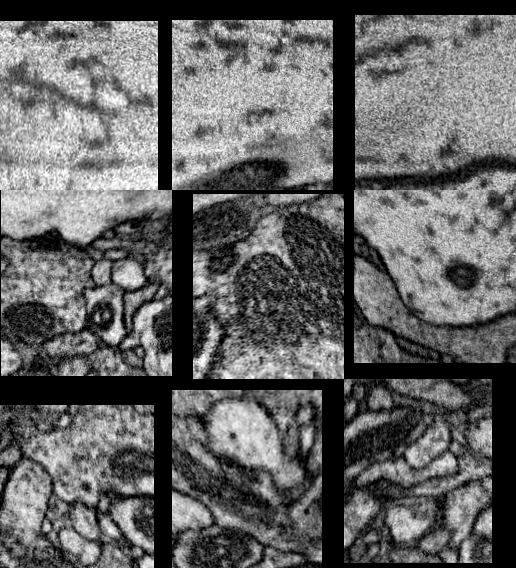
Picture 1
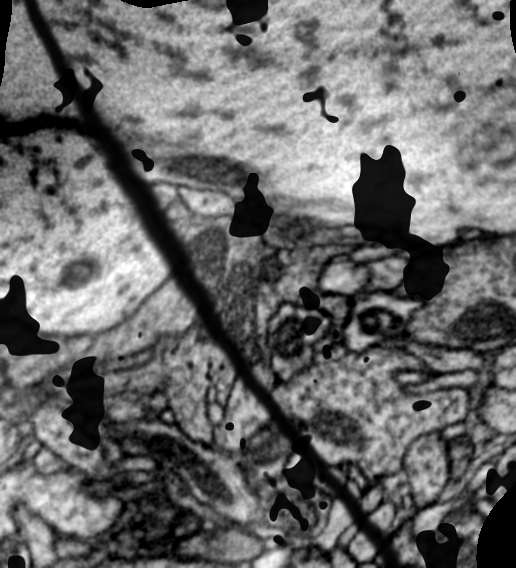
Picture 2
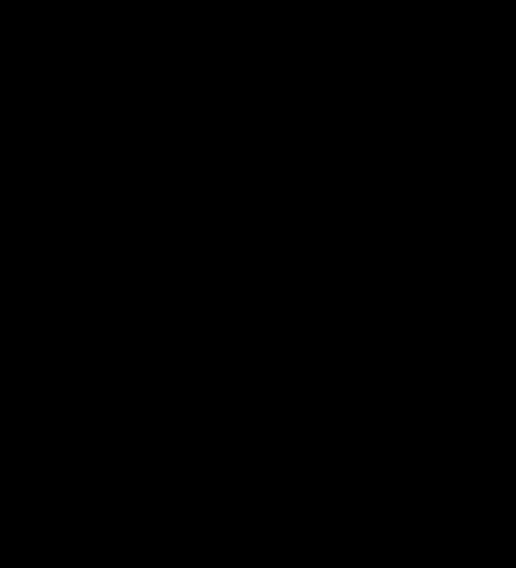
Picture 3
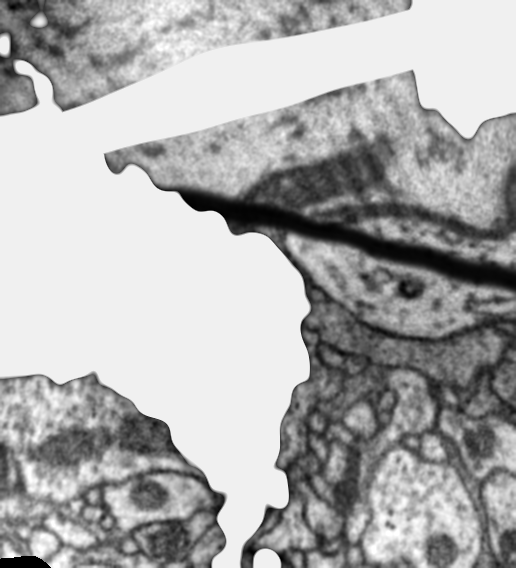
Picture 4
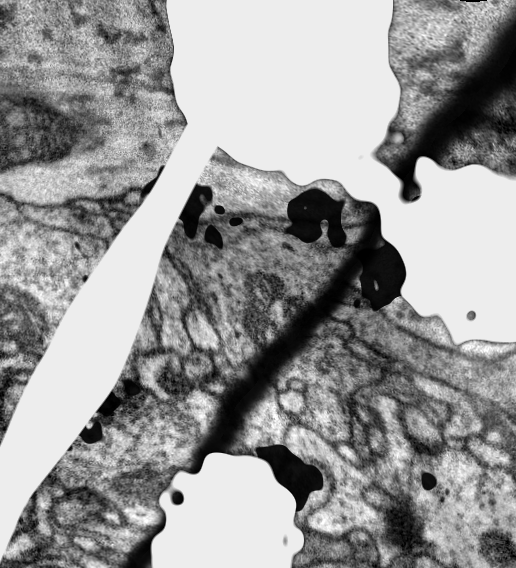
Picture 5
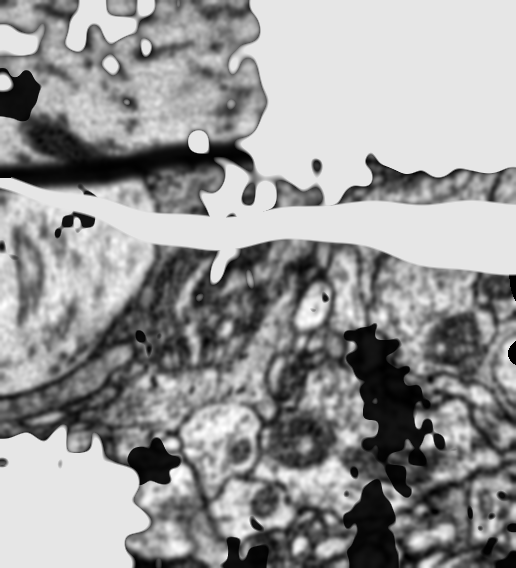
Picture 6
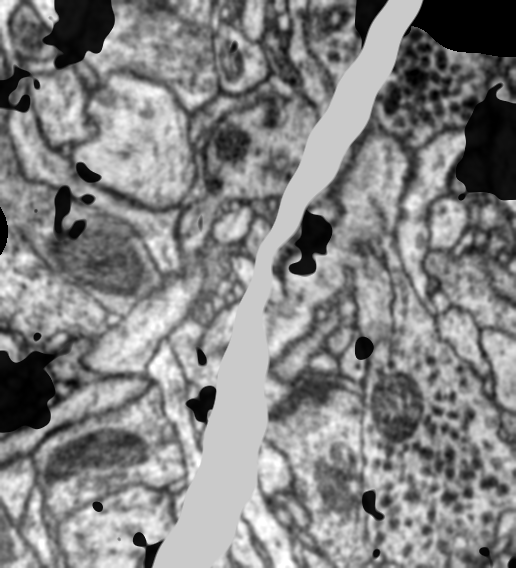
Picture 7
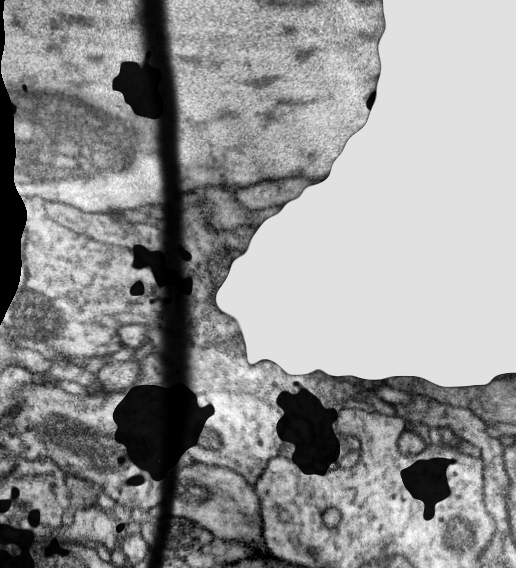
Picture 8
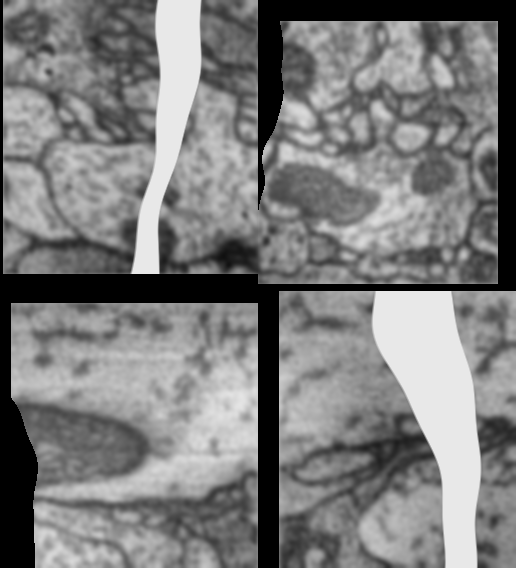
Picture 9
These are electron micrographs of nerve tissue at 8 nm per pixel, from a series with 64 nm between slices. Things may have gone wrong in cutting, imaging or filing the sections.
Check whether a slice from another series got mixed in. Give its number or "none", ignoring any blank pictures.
7

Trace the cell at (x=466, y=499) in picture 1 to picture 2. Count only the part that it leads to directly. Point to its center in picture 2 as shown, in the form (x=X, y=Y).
(x=39, y=540)

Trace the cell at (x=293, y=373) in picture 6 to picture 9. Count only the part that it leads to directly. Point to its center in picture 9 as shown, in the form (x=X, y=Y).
(x=450, y=127)

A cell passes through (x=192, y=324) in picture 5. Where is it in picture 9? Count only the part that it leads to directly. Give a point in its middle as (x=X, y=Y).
(x=439, y=71)

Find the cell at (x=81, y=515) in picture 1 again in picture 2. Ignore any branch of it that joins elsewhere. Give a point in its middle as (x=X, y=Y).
(x=372, y=498)

